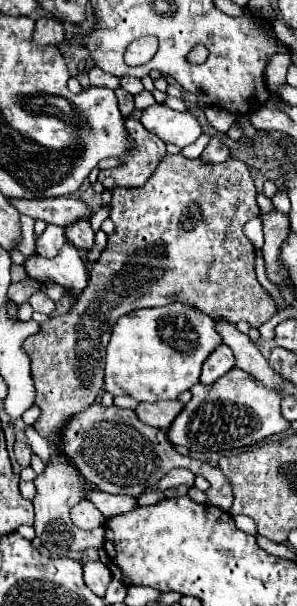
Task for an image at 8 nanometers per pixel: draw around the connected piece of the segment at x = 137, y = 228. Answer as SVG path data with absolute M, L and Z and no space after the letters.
M167 154L159 160L157 170L139 188L111 188L111 214L109 218L115 222L115 232L109 236L109 242L93 266L87 288L81 292L73 308L63 316L51 316L41 324L41 330L29 340L25 340L25 350L31 356L31 372L37 388L35 404L43 410L41 418L33 426L47 442L51 444L51 464L45 468L45 474L35 478L37 494L33 498L35 506L35 534L43 540L45 548L87 548L103 544L103 530L79 530L69 520L69 508L85 498L83 486L93 488L85 478L73 470L73 466L59 454L55 442L59 440L59 432L65 420L81 408L87 408L95 402L95 396L103 390L103 360L105 346L109 340L111 326L117 318L133 312L137 308L151 306L167 306L171 302L185 302L189 306L199 308L209 314L213 320L227 320L229 324L247 322L251 328L259 328L265 320L269 320L277 308L273 298L261 288L255 278L255 252L249 240L243 234L243 226L249 218L259 212L255 202L255 184L247 170L247 164L241 160L225 160L215 166L205 166L197 160L187 160L183 154Z

